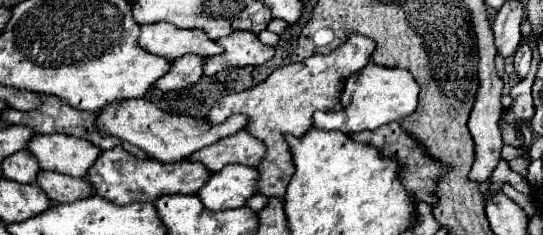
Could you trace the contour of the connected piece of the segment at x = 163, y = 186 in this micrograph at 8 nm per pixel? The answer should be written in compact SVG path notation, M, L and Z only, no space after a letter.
M120 146L112 150L104 150L96 162L90 166L86 180L96 196L102 196L114 204L132 204L132 202L154 202L164 194L194 194L204 186L210 172L200 162L180 160L180 162L158 162L158 160L142 160Z

